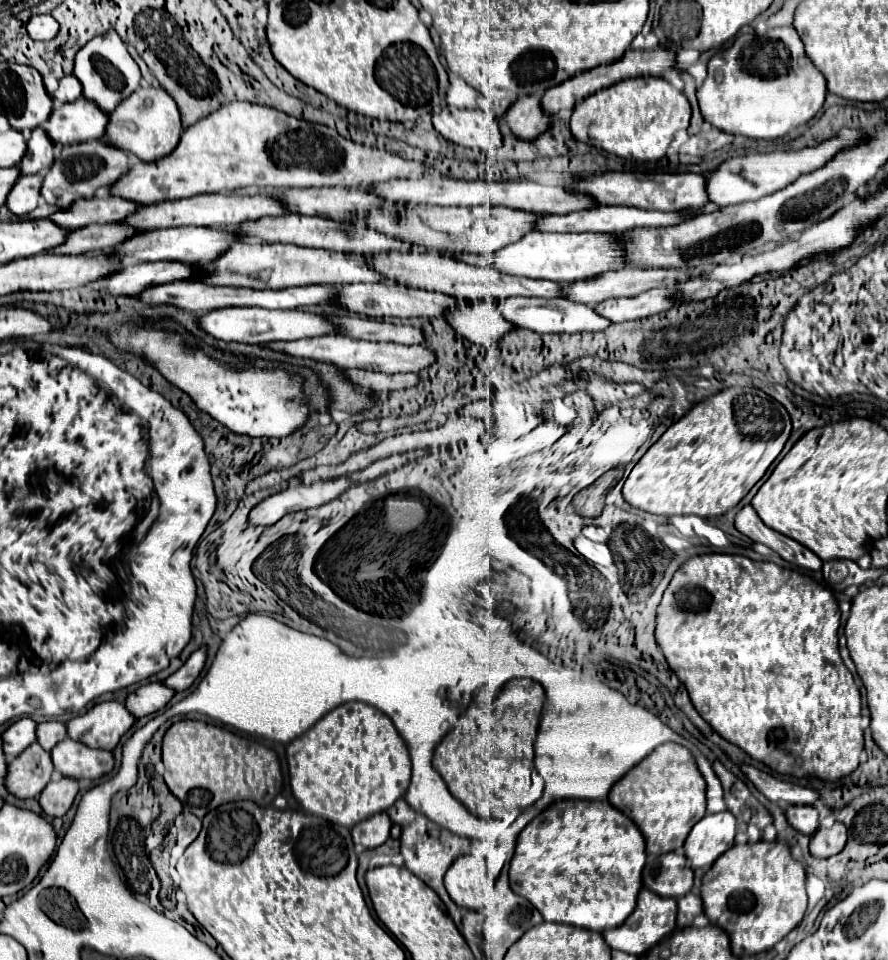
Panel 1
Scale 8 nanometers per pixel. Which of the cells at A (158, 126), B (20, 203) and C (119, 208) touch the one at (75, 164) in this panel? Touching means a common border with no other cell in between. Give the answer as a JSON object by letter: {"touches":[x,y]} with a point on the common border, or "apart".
{"A":{"touches":[116,147]},"B":{"touches":[40,188]},"C":{"touches":[73,202]}}

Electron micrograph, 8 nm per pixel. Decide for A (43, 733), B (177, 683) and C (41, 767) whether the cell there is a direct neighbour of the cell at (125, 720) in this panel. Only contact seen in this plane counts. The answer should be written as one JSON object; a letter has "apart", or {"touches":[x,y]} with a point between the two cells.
{"A":{"touches":[65,729]},"B":"apart","C":"apart"}

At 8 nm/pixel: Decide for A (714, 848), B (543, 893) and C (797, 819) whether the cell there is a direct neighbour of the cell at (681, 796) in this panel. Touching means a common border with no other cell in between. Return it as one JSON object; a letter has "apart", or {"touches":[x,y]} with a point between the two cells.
{"A":{"touches":[690,829]},"B":{"touches":[632,822]},"C":"apart"}

